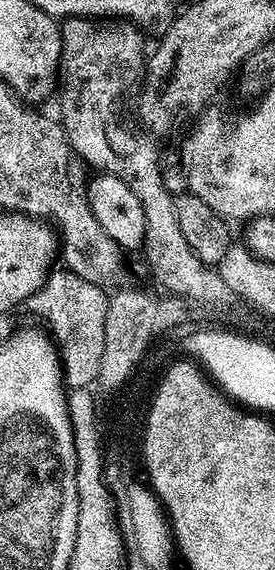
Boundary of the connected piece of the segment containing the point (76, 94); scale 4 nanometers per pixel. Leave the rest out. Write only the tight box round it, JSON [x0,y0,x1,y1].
[60,16,228,304]

